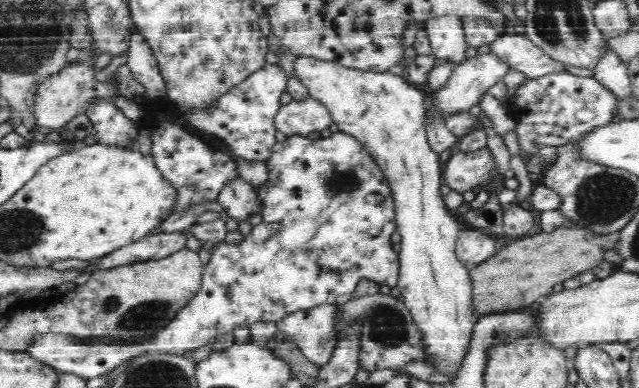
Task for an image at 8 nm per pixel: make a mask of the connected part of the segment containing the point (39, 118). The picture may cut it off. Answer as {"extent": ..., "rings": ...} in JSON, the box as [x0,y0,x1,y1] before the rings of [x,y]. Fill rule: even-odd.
{"extent":[33,61,121,132],"rings":[[[76,61],[73,64],[66,65],[57,74],[46,77],[35,93],[33,104],[33,113],[38,125],[40,127],[48,127],[48,129],[55,129],[62,132],[62,127],[68,125],[76,115],[84,113],[87,109],[88,101],[90,101],[92,97],[116,97],[116,95],[121,95],[120,92],[117,91],[117,85],[115,83],[100,83],[94,78],[94,74],[95,71],[92,65]]]}

